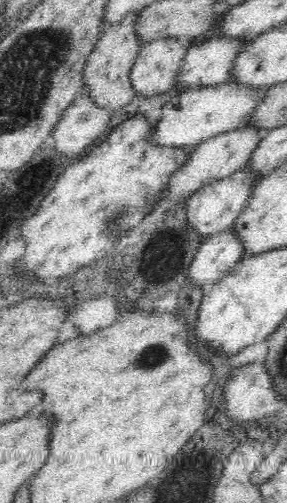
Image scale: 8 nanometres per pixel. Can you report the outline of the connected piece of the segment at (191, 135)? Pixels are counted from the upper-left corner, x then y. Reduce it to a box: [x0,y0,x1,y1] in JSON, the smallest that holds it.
[145,81,262,152]

